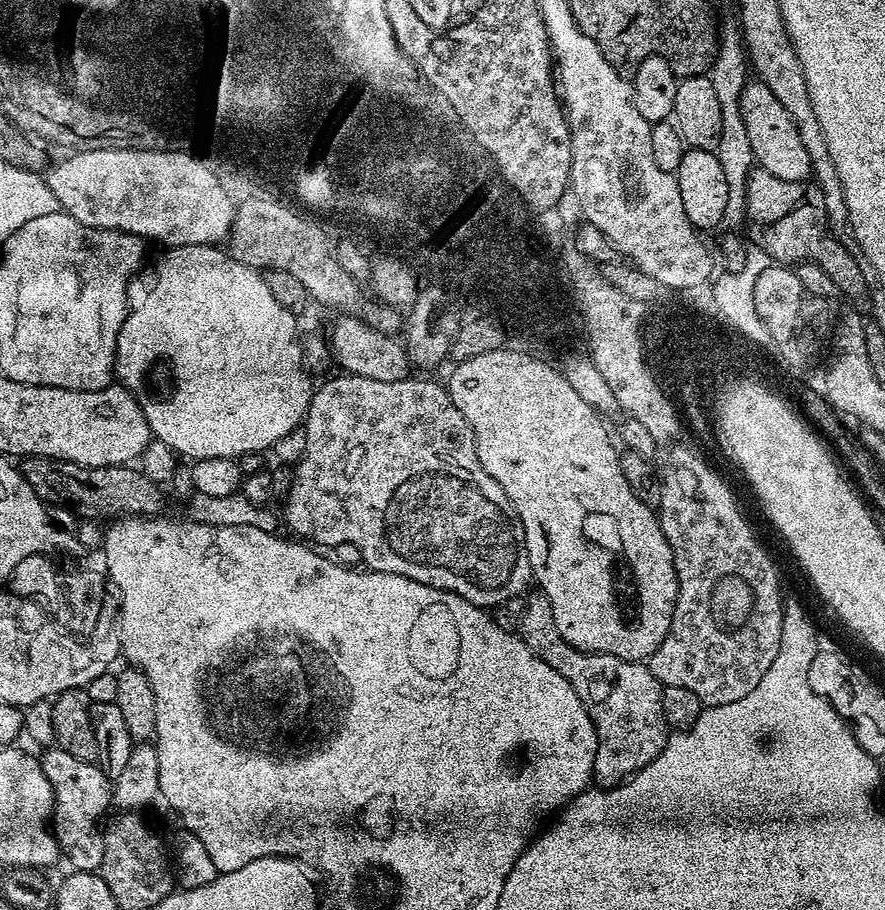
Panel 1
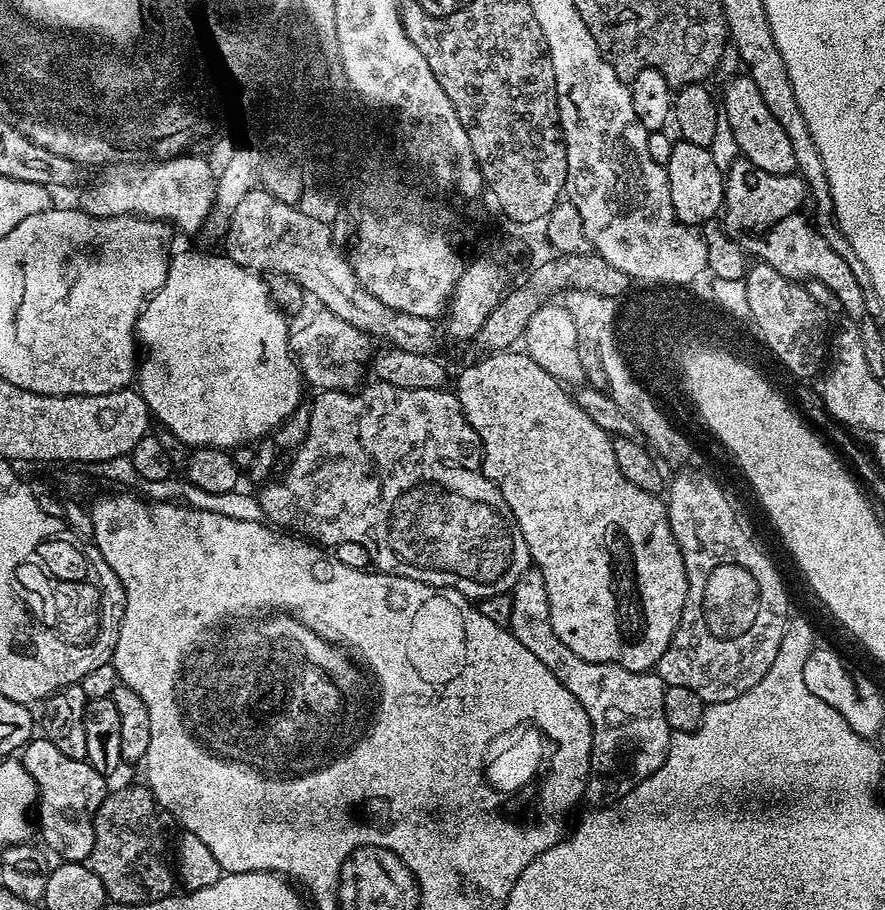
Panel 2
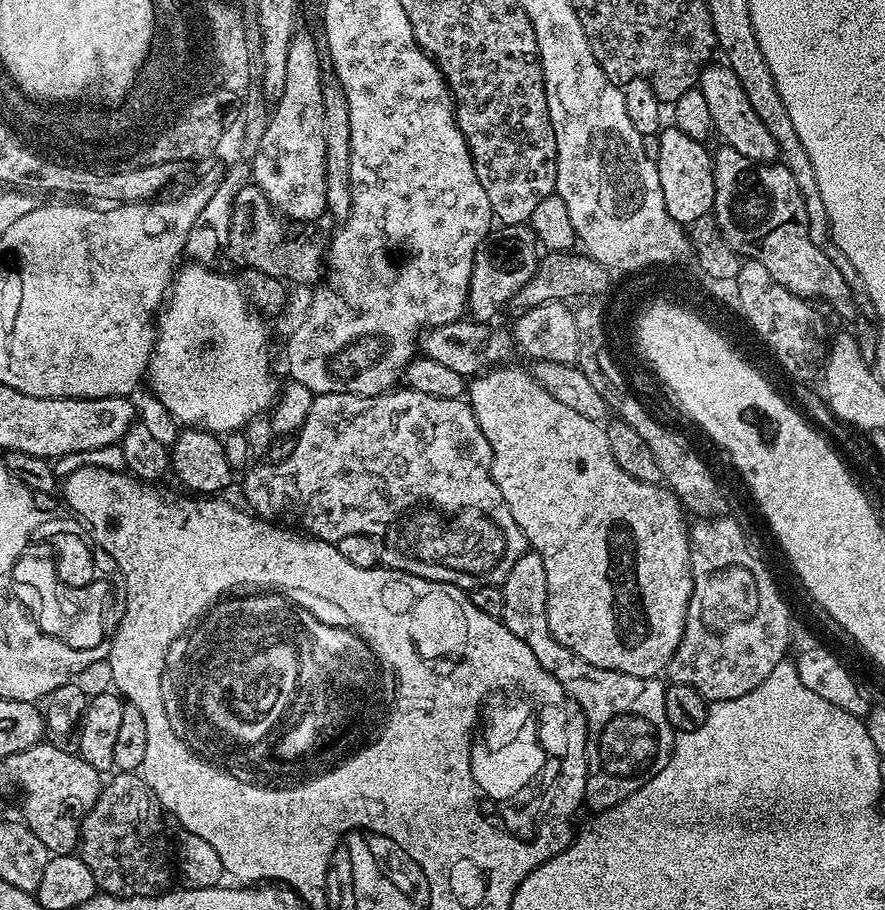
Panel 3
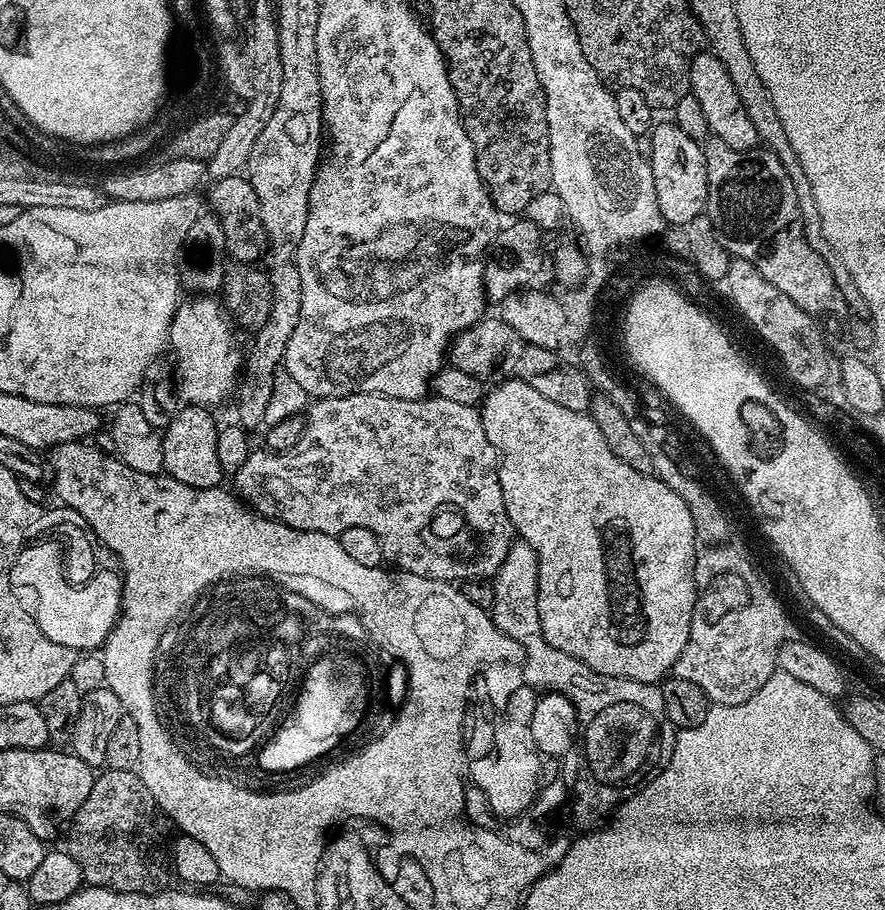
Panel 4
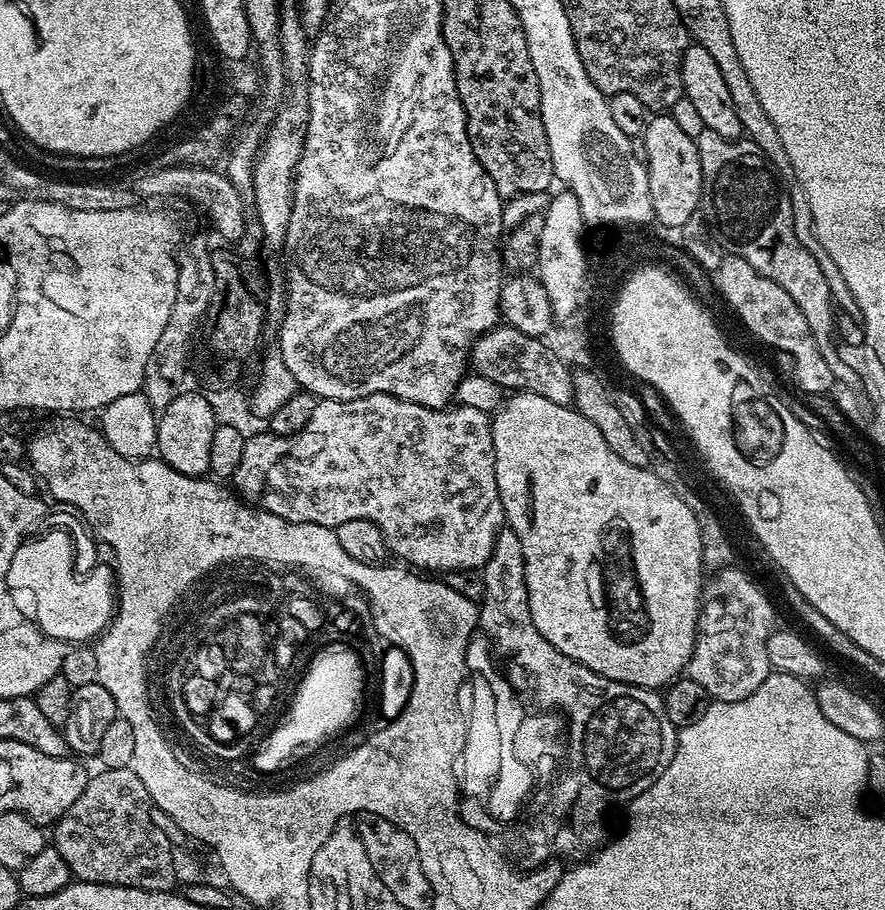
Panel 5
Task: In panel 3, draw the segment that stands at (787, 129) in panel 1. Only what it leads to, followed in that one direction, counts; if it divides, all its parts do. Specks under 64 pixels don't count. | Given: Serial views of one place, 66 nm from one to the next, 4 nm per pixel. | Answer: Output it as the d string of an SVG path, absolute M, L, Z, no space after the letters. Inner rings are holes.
M709 63L702 71L698 87L700 93L706 98L710 109L712 127L717 137L721 136L723 143L729 148L738 150L745 158L758 160L762 164L773 163L779 157L780 150L774 142L770 130L762 126L762 118L758 118L754 106L750 106L750 98L746 98L746 90L742 90L742 82L738 82L738 74L728 67L727 63Z

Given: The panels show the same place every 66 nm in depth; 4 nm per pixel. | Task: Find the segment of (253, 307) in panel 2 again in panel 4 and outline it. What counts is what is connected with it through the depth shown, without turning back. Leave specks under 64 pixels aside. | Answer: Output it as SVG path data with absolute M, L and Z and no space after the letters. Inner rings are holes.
M208 294L190 299L194 300L185 299L177 307L168 331L168 344L176 351L175 387L181 401L192 406L213 406L235 393L242 375L242 350L240 354L240 344L232 333L233 321L219 299Z

